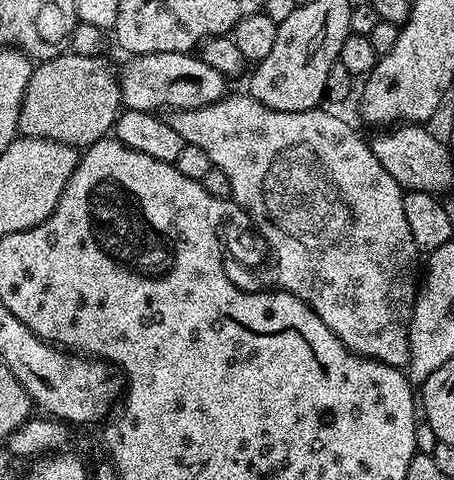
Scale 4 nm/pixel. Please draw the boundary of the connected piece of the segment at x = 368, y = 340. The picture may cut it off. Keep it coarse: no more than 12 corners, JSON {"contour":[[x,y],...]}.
{"contour":[[244,92],[167,119],[303,299],[408,366],[405,193],[343,118]]}

